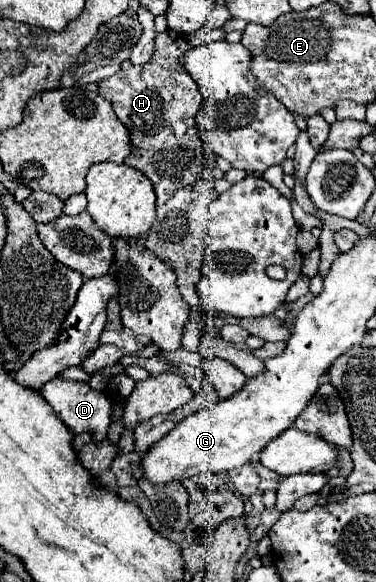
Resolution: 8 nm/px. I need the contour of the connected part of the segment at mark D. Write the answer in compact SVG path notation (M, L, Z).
M55 377L51 381L47 381L41 387L41 395L43 399L53 407L53 411L57 411L57 417L75 433L83 433L83 431L93 431L95 433L95 441L103 441L107 437L107 429L111 423L111 399L89 387L87 381L67 381L63 377Z

